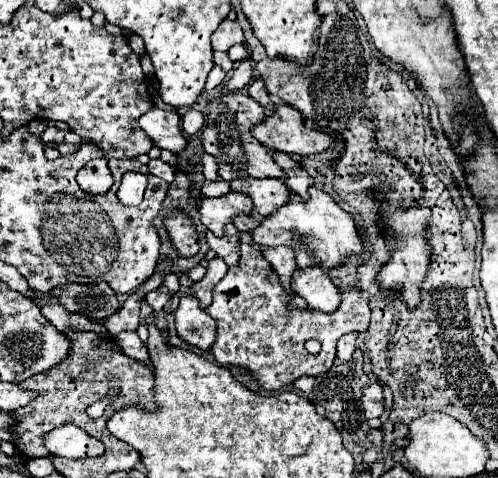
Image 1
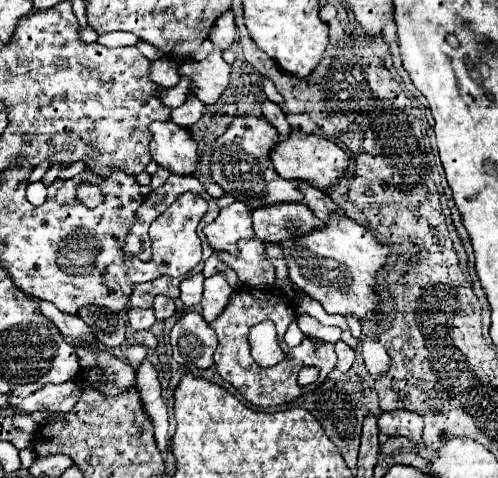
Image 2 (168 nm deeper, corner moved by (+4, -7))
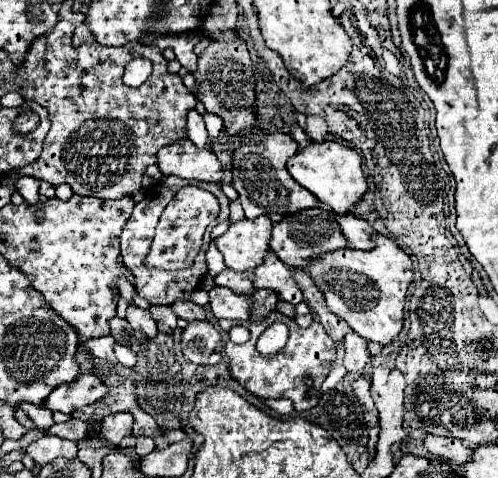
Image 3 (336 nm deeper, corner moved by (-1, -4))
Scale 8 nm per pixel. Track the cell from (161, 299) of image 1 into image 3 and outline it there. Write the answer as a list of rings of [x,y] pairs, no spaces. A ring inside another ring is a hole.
[[[177,300],[177,304],[171,304],[173,312],[179,316],[179,318],[185,318],[189,322],[193,320],[205,320],[205,312],[201,306],[193,304],[193,302],[187,302],[187,300]]]

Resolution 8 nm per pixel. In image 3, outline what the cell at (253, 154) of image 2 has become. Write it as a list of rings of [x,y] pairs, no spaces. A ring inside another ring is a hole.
[[[283,132],[263,134],[259,144],[241,144],[233,150],[233,188],[239,192],[245,216],[255,218],[265,214],[273,222],[281,220],[285,214],[293,214],[305,208],[317,208],[319,200],[307,190],[301,188],[287,172],[287,160],[299,150],[297,142]]]

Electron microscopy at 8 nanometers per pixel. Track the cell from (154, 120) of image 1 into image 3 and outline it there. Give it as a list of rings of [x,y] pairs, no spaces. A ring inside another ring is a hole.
[[[189,138],[163,146],[157,152],[163,176],[179,176],[189,180],[221,180],[221,162],[209,148],[197,148]]]

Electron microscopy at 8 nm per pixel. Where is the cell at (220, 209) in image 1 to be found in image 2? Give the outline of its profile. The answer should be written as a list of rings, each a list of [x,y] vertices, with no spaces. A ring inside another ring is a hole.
[[[234,201],[230,207],[222,209],[214,223],[204,227],[204,235],[214,251],[226,251],[230,255],[238,255],[238,241],[252,239],[252,219],[250,209],[242,201]]]

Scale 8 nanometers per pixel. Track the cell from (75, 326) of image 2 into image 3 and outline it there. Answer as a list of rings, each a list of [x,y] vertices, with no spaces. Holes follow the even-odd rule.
[[[99,336],[99,338],[93,338],[93,340],[81,340],[85,344],[85,348],[89,348],[89,352],[97,358],[103,358],[111,364],[117,364],[117,358],[113,354],[113,336]]]

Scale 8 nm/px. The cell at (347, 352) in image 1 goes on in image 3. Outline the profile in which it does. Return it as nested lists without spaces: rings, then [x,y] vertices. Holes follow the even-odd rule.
[[[349,332],[345,336],[345,368],[349,372],[361,372],[367,368],[367,364],[369,364],[369,352],[365,340],[355,332]]]

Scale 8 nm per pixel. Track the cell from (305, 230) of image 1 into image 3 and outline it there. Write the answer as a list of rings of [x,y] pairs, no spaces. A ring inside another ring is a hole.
[[[373,234],[371,240],[375,242],[375,248],[371,248],[371,250],[343,248],[343,250],[327,252],[325,256],[317,256],[317,260],[309,262],[307,274],[317,284],[317,288],[325,294],[327,308],[335,316],[341,316],[365,340],[389,344],[403,328],[403,306],[405,306],[407,288],[413,282],[413,264],[411,264],[411,258],[389,236]]]

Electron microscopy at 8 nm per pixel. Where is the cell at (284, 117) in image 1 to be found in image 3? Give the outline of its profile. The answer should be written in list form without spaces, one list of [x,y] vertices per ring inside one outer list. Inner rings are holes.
[[[335,140],[309,142],[287,162],[289,174],[309,192],[313,192],[327,208],[337,214],[351,212],[351,206],[367,192],[367,180],[361,170],[361,158],[353,148],[347,148]]]

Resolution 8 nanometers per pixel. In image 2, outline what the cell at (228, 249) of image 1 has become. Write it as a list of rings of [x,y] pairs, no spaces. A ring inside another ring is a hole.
[[[244,239],[244,243],[240,243],[240,255],[230,257],[218,253],[218,257],[238,273],[242,285],[268,289],[274,283],[274,265],[268,263],[264,249],[264,243],[258,239]]]

